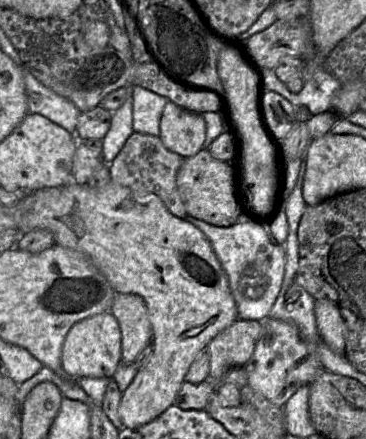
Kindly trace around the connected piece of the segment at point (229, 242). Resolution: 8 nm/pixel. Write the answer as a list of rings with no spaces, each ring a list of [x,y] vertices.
[[[188,215],[184,220],[199,229],[209,241],[227,276],[239,320],[264,320],[281,289],[285,269],[284,245],[277,243],[267,229],[240,217],[229,227],[217,227]]]

